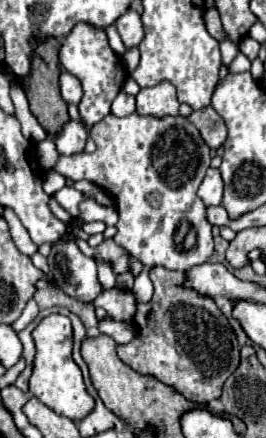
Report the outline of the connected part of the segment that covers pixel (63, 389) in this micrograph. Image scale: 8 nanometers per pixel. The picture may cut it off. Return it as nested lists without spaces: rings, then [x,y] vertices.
[[[50,314],[40,320],[40,324],[32,332],[36,356],[32,362],[32,376],[30,376],[30,394],[36,396],[40,402],[48,404],[54,412],[60,412],[60,416],[66,416],[74,422],[82,420],[92,408],[94,400],[88,396],[82,380],[82,372],[72,360],[72,326],[68,316],[62,314]]]

